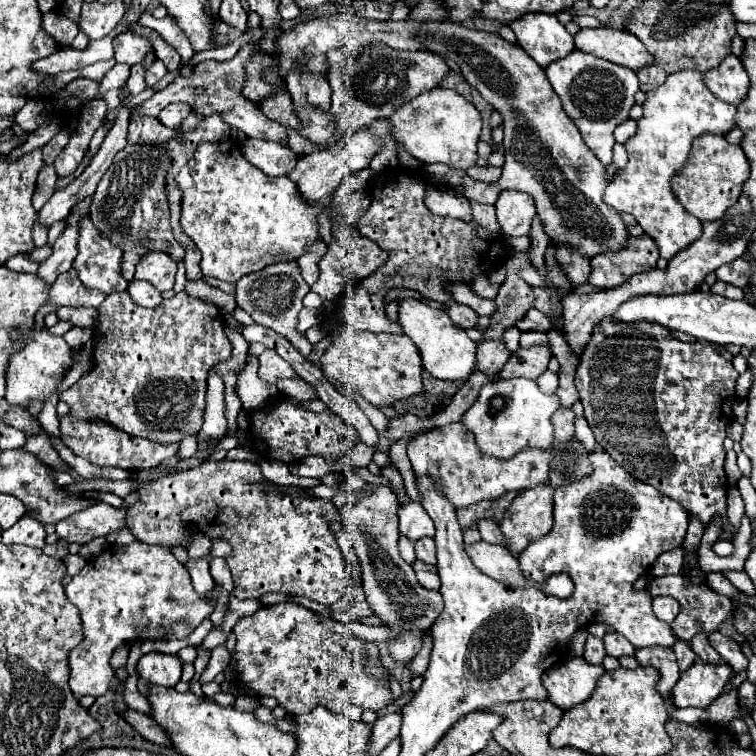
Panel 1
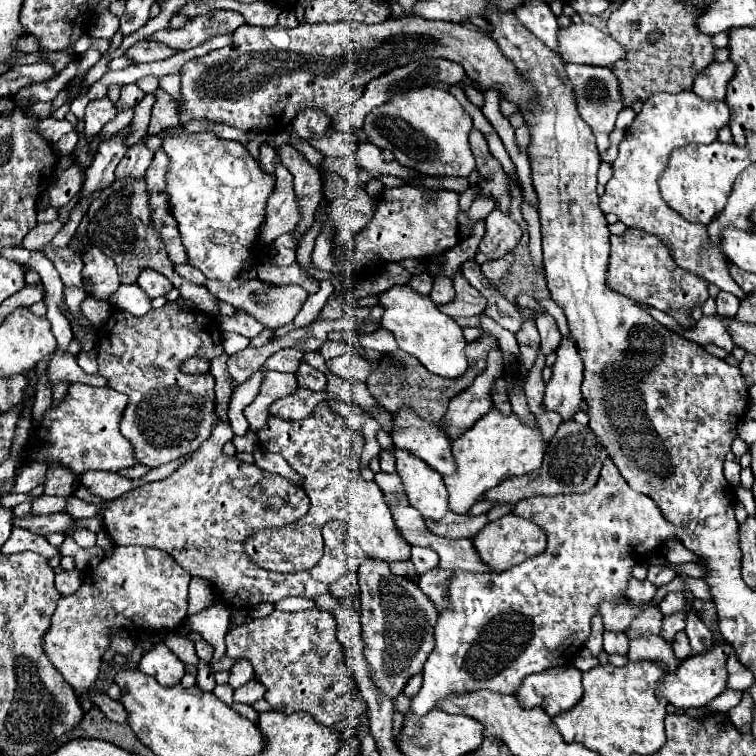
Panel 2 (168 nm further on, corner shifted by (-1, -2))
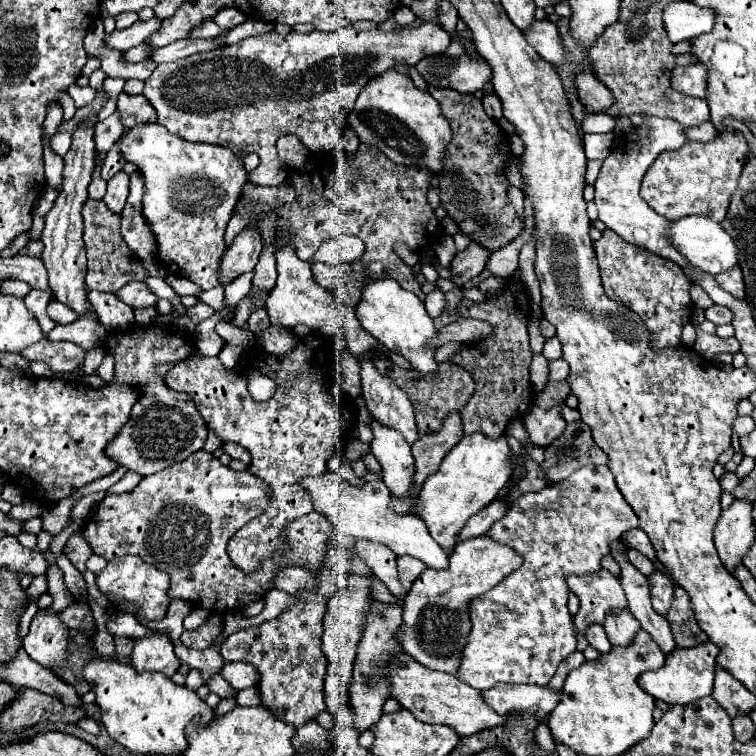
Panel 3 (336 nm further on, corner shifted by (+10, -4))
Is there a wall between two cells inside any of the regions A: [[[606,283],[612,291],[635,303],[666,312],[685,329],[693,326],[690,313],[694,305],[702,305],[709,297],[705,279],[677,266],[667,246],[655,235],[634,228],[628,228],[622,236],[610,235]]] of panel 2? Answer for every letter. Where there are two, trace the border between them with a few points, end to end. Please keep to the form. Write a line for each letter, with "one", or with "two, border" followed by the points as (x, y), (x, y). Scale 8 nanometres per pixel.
A: one

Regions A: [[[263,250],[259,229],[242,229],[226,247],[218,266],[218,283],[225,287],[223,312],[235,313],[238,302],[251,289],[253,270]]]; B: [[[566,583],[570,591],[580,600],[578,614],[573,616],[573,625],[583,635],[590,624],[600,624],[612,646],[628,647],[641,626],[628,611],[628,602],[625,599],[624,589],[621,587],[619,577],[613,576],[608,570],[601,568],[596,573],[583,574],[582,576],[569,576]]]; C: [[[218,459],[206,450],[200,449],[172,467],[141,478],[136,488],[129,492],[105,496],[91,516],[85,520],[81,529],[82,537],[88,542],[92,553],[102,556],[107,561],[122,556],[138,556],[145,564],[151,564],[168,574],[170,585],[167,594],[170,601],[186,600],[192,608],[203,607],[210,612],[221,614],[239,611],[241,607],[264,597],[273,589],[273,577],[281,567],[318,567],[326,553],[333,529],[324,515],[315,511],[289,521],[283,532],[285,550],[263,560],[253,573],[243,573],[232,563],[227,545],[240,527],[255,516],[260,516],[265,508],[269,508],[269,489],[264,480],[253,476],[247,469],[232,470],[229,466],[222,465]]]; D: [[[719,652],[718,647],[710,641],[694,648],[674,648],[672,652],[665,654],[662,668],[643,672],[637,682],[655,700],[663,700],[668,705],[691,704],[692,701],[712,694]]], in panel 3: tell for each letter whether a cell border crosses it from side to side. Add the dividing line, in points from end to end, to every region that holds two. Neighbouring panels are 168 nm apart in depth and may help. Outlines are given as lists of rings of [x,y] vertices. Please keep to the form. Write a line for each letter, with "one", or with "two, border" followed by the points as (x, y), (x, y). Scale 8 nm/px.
A: two, border (252, 273), (250, 271), (242, 273), (226, 287)
B: two, border (626, 607), (610, 609), (604, 615), (603, 622), (600, 624)
C: one
D: one

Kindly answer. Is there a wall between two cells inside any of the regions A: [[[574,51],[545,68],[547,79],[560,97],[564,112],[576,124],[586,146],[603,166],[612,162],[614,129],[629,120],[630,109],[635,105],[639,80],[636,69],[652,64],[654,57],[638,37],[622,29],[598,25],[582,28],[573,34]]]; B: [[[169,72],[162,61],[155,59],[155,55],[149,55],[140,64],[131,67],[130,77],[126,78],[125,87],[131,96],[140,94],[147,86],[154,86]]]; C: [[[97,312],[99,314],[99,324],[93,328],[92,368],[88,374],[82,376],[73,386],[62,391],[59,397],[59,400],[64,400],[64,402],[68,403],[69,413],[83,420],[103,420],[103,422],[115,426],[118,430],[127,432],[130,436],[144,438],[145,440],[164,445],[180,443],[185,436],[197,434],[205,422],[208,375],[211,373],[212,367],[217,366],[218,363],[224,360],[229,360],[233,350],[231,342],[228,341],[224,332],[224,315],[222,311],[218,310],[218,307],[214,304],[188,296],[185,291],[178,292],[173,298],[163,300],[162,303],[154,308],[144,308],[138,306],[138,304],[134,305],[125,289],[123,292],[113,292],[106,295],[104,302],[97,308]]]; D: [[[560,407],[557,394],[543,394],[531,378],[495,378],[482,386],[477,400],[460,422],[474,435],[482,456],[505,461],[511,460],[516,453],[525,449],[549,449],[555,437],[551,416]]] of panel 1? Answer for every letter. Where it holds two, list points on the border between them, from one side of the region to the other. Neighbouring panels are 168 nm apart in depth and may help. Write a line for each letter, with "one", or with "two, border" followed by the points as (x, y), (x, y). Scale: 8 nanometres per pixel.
A: two, border (574, 51), (590, 53), (603, 59), (608, 59), (613, 63), (630, 67), (634, 71)
B: two, border (155, 59), (144, 73), (144, 80), (147, 85)
C: one
D: one

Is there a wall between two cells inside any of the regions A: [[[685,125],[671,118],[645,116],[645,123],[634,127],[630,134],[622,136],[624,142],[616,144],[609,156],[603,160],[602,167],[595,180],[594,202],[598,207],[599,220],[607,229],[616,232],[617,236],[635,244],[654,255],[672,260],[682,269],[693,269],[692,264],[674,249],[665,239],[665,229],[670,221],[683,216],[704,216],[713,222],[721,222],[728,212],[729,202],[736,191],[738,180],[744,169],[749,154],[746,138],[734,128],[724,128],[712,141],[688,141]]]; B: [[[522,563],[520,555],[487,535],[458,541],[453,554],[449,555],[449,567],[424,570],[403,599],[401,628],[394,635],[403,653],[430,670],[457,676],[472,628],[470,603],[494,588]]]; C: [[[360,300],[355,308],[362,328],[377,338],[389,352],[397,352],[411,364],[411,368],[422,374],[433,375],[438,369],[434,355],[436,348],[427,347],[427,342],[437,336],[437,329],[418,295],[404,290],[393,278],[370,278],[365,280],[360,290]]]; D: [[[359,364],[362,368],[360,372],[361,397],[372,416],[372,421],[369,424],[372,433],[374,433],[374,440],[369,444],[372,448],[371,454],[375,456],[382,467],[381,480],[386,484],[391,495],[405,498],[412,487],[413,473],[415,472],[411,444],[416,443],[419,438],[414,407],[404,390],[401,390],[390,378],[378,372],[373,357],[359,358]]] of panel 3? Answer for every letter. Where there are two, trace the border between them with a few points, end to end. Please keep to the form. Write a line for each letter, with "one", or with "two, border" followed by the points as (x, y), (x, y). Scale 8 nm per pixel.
A: two, border (689, 141), (677, 148), (664, 149), (647, 168), (638, 190), (656, 212), (670, 220)
B: one
C: one
D: two, border (372, 417), (395, 429), (410, 445)

